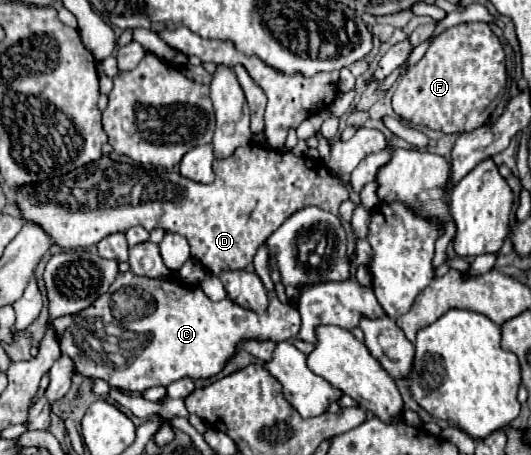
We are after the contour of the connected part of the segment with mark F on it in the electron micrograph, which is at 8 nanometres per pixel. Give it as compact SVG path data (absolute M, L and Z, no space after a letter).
M460 23L436 35L424 57L408 67L394 89L394 111L416 125L444 133L466 133L490 117L488 105L506 87L504 49L488 23Z

